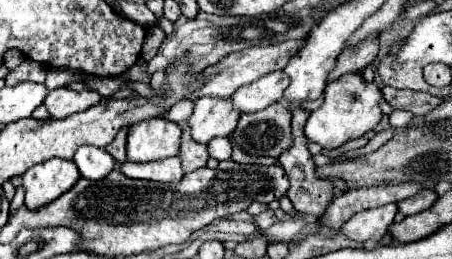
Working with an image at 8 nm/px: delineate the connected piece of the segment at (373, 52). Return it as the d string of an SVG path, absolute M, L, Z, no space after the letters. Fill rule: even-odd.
M377 37L367 39L367 43L361 43L359 47L355 47L355 51L343 51L337 57L337 63L335 63L333 71L329 73L327 83L337 81L345 73L361 73L377 57L377 53L379 53Z

